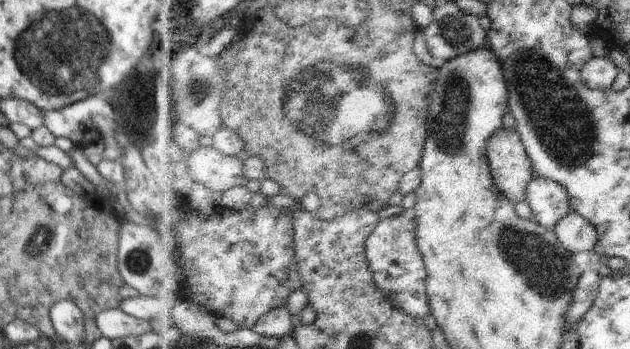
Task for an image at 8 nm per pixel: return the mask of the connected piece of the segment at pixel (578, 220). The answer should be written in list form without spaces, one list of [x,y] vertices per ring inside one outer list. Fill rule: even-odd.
[[[575,209],[556,226],[555,232],[564,247],[574,253],[596,252],[600,241],[598,228]]]

